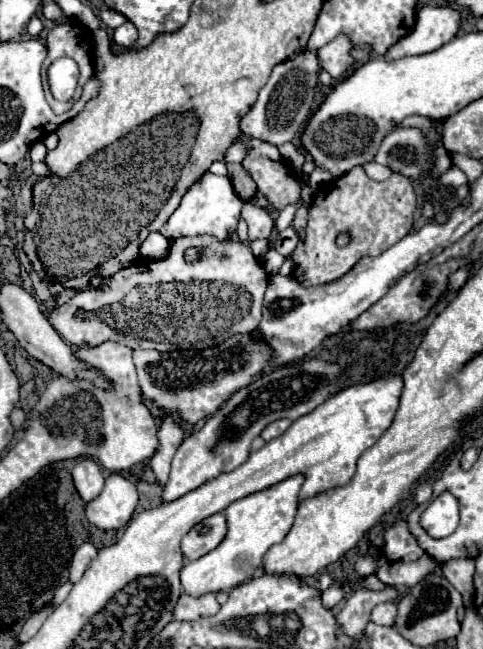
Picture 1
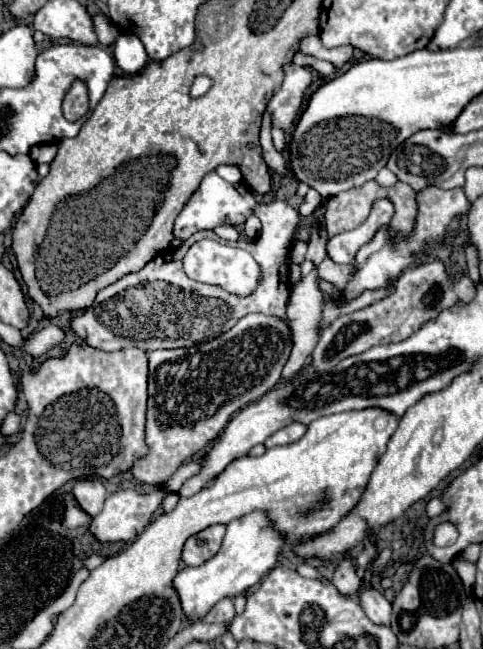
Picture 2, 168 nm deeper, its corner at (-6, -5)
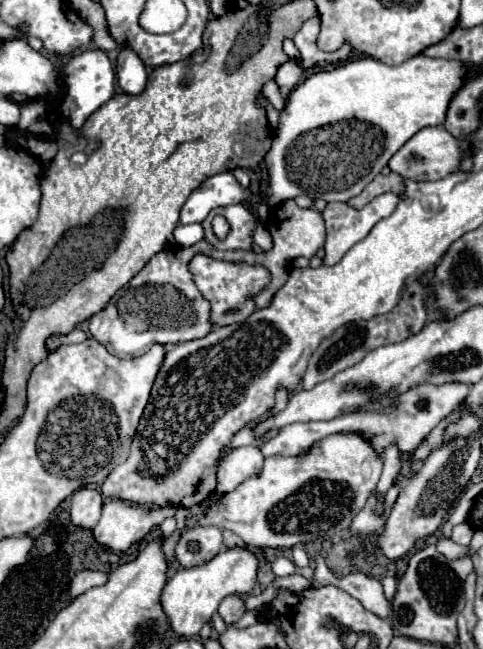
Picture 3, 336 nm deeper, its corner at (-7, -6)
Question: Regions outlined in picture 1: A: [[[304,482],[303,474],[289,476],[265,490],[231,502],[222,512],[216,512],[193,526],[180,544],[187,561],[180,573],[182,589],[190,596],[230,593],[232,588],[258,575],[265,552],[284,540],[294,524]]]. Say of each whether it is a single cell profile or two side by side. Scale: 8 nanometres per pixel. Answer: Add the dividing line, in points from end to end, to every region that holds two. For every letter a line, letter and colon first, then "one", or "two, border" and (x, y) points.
A: two, border (223, 512), (227, 529), (222, 540), (212, 550), (196, 559), (187, 561)

